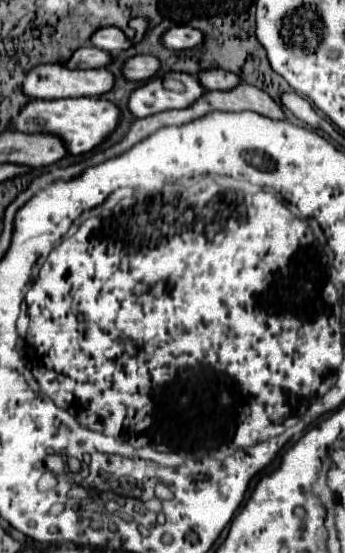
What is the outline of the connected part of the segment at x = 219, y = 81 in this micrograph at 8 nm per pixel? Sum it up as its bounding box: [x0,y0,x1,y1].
[196,68,240,90]

